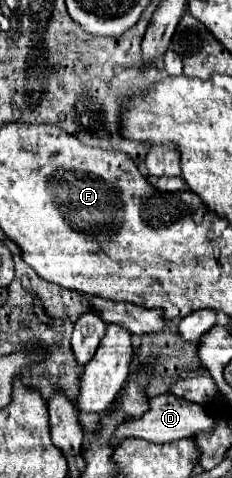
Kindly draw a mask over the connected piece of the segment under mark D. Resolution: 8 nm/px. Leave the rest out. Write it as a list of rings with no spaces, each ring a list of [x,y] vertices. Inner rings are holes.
[[[163,394],[149,398],[149,410],[141,418],[127,418],[117,426],[113,432],[111,440],[121,440],[121,438],[143,438],[149,442],[175,442],[181,438],[191,438],[199,430],[211,430],[213,428],[213,418],[207,414],[207,410],[201,404],[187,402],[183,398],[177,398],[173,394]]]

